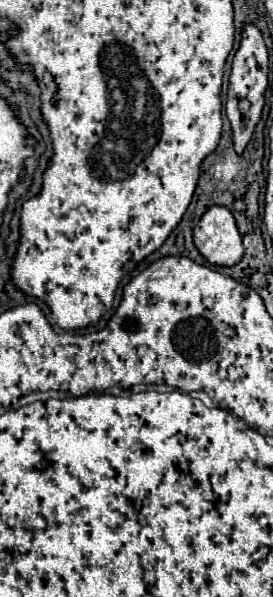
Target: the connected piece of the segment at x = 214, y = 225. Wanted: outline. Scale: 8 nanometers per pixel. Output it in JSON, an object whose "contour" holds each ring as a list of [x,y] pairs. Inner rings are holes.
{"contour":[[[213,206],[201,216],[193,228],[193,242],[201,256],[215,266],[235,266],[243,258],[235,218],[223,206]]]}

